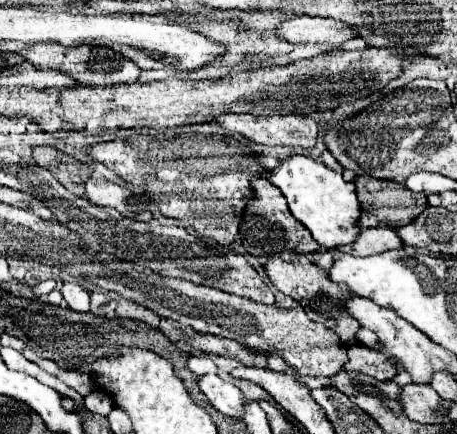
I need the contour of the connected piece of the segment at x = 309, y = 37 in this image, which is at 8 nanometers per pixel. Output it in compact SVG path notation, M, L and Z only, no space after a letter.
M290 17L284 19L276 35L290 41L290 43L320 43L320 45L342 45L344 41L358 37L358 33L336 19L326 17Z

